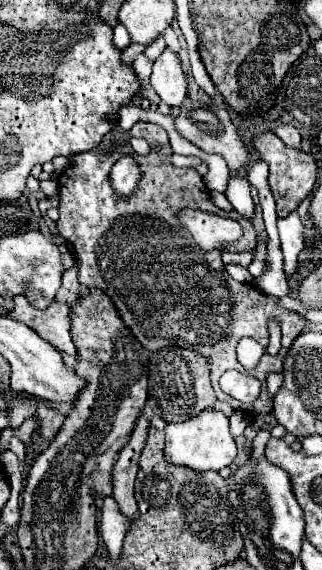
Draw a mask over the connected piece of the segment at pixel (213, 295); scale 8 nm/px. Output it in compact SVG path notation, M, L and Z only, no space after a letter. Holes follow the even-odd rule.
M136 122L132 130L122 134L120 138L124 140L124 144L128 144L132 136L146 138L152 148L148 156L134 154L130 146L118 148L118 156L130 154L142 168L142 182L132 196L118 198L108 184L110 168L116 162L116 150L102 160L102 152L106 152L110 144L108 136L98 148L78 154L76 162L68 166L58 178L58 230L76 256L76 264L80 268L78 282L86 288L102 290L116 306L122 322L132 330L132 334L146 350L154 352L166 346L178 346L200 352L210 362L212 386L220 400L228 402L234 410L244 410L246 414L264 414L272 410L266 390L266 374L282 370L282 362L290 350L290 344L304 330L306 322L302 316L296 316L296 312L280 308L276 304L276 298L266 296L258 288L254 290L250 284L232 280L222 264L222 250L204 254L200 248L196 248L194 240L176 218L176 212L180 208L206 210L238 220L244 228L244 236L236 244L226 246L228 252L256 254L256 234L252 222L248 218L242 218L234 210L226 212L216 208L210 200L208 188L202 182L202 176L194 168L176 168L172 164L172 148L162 126L152 122ZM270 320L276 320L282 330L282 348L278 356L264 354L254 370L244 370L236 360L238 340L242 336L250 336L258 344L268 348ZM230 368L246 372L262 382L262 394L258 396L258 400L254 400L252 404L244 404L220 390L218 378Z

